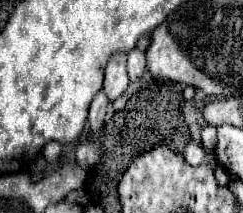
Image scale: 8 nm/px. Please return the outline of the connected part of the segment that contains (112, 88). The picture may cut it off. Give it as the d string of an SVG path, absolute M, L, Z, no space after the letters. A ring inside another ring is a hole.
M115 53L107 67L105 67L105 83L103 83L103 91L109 97L109 101L115 101L119 95L123 95L129 87L129 79L127 79L127 55L123 53Z

